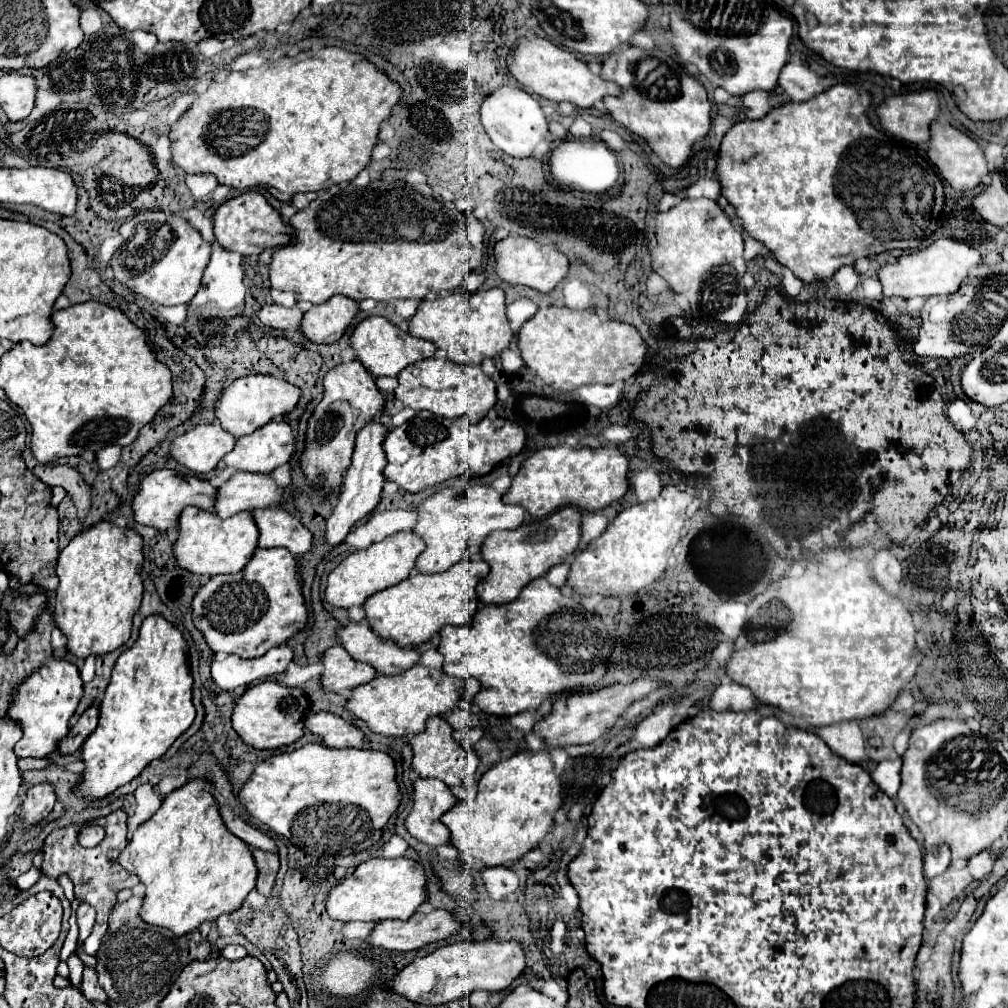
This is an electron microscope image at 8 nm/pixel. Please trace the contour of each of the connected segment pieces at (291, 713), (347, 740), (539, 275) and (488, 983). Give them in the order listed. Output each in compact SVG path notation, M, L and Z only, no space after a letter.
M262 681L250 687L234 707L232 727L244 743L256 749L276 749L298 741L304 735L304 717L310 707L306 693L298 687L286 687L276 681Z
M332 713L310 715L306 719L306 729L310 729L314 735L320 735L326 747L368 749L368 741L366 741L366 735L362 733L362 729L354 727L352 723L344 721L338 715L332 715Z
M514 235L498 241L494 247L494 255L496 255L496 273L500 275L500 279L512 285L526 285L542 293L552 291L566 277L570 263L568 257L560 253L554 245L544 245L536 239L522 235Z
M460 941L444 945L430 953L428 957L414 959L404 967L394 979L388 981L388 987L410 1001L424 1005L444 1005L454 999L462 999L468 993L482 989L488 993L502 991L512 985L514 979L526 969L524 947L518 941Z

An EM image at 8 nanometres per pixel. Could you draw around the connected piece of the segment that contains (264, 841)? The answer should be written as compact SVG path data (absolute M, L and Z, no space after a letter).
M224 809L224 823L226 823L226 827L228 827L236 837L240 837L242 841L246 841L252 849L262 849L262 851L268 851L268 853L270 853L270 851L272 851L272 853L278 853L278 845L276 845L276 841L274 841L270 835L266 835L266 833L258 831L256 827L244 823L238 815L230 813L228 809Z

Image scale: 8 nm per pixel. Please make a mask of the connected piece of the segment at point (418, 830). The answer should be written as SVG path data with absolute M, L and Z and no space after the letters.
M418 779L414 783L414 807L406 817L406 829L426 845L450 845L450 831L440 817L450 811L456 801L446 783L438 779Z

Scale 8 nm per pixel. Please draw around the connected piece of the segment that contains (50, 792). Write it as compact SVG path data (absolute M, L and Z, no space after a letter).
M36 783L28 789L26 799L22 803L22 817L26 825L40 823L42 819L48 817L56 803L56 793L50 783Z

